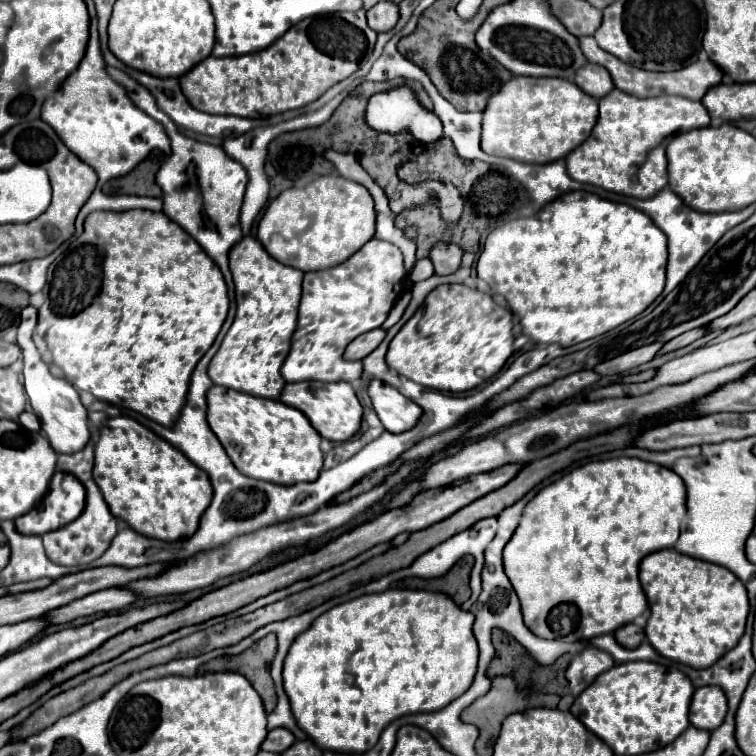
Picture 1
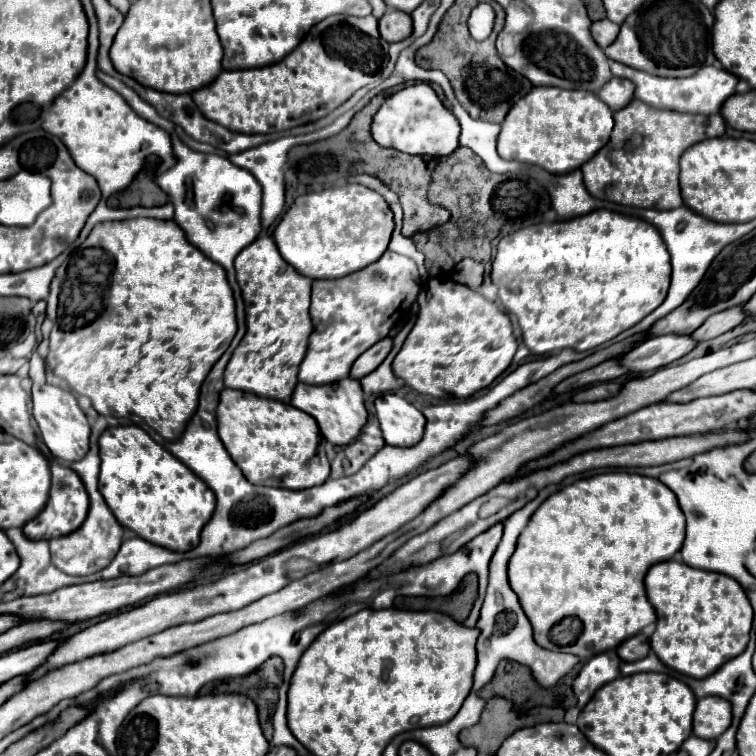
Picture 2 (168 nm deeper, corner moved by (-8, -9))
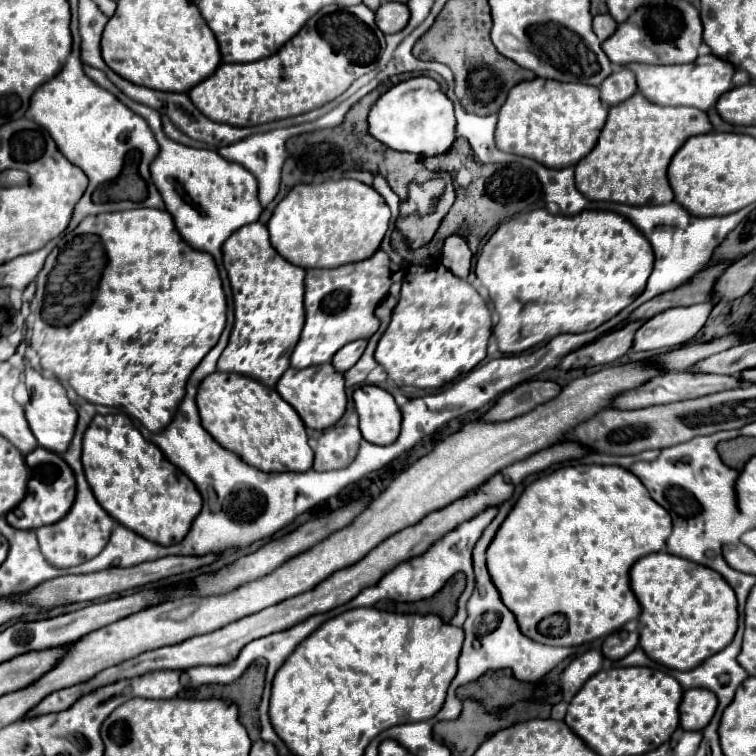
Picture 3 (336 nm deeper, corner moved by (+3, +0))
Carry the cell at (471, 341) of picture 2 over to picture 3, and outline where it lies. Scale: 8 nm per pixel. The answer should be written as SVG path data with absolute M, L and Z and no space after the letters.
M419 265L419 267L411 267L411 269L407 271L405 279L403 279L401 299L399 299L397 307L393 309L393 317L391 317L391 323L389 323L387 331L385 331L383 337L379 339L379 345L377 345L377 349L375 349L375 359L377 359L377 363L387 371L389 379L393 379L399 387L403 387L403 385L411 385L411 387L417 387L417 389L427 389L427 387L429 387L429 389L439 389L439 387L451 383L453 379L457 379L459 375L469 373L475 365L479 365L479 363L487 357L487 345L489 345L491 335L493 335L493 321L491 321L489 307L485 305L483 297L481 297L481 295L479 295L469 283L457 279L457 277L455 277L447 267L443 267L443 265L439 265L439 267L421 267L421 265Z

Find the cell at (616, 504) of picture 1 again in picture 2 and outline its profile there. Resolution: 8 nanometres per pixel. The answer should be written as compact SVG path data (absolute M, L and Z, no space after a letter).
M612 472L612 474L596 474L590 478L582 478L576 480L570 486L564 486L562 490L554 492L552 496L548 496L540 508L532 514L528 526L524 528L524 532L518 536L516 542L516 550L512 554L512 558L508 560L508 582L510 588L516 592L522 610L526 612L532 628L534 628L534 640L546 648L546 650L554 650L554 652L568 652L568 654L576 654L584 660L606 652L610 648L616 648L618 644L622 644L624 640L628 640L630 636L636 636L644 626L656 622L656 614L652 604L646 598L646 590L644 590L644 576L648 572L650 566L654 566L656 562L664 562L670 560L684 544L684 536L686 536L686 518L678 506L676 496L656 478L646 478L646 476L638 476L638 474L626 474L626 472Z

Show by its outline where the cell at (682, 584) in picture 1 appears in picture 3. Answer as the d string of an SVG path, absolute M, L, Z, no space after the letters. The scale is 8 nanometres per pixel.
M651 553L631 567L631 589L643 607L639 645L659 665L691 671L733 641L737 597L717 571L671 553Z

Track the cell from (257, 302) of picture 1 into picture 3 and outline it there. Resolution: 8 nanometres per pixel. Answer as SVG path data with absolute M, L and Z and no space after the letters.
M251 223L249 227L241 227L241 231L235 231L223 247L223 265L229 273L229 281L233 287L233 301L235 301L235 327L229 337L229 345L221 353L221 359L217 363L217 371L223 373L239 373L247 375L251 379L257 379L259 383L267 387L275 387L279 377L289 369L289 357L295 349L301 329L303 329L303 279L305 269L289 263L269 243L267 227L257 223Z

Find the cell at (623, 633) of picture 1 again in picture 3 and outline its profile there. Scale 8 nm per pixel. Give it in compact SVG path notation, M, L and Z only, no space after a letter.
M627 631L611 633L603 641L603 655L611 661L617 661L617 659L625 657L627 653L631 653L637 647L637 643L639 643L637 631L633 631L633 633L627 633Z

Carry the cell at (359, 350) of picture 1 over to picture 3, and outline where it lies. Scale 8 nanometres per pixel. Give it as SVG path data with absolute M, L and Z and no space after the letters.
M357 339L357 341L347 343L347 345L341 347L341 351L337 351L337 355L333 357L333 361L331 361L333 367L335 367L337 371L345 373L349 367L353 367L353 365L361 359L365 347L367 347L367 339Z

